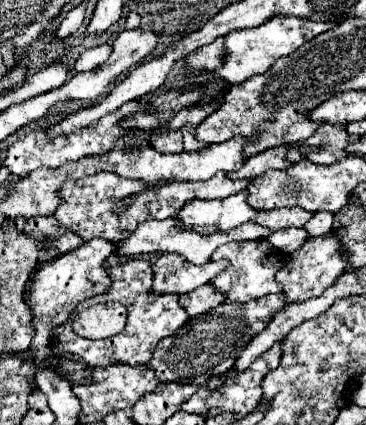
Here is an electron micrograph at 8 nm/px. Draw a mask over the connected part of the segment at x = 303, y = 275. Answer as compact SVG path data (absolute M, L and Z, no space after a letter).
M324 234L318 238L308 238L306 244L286 258L284 268L276 274L276 280L284 286L288 302L304 302L312 296L320 296L346 268L340 256L340 242L334 234Z

